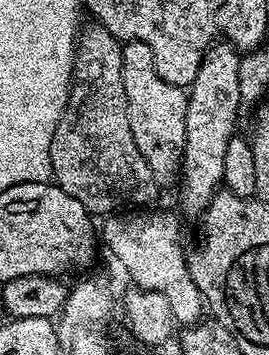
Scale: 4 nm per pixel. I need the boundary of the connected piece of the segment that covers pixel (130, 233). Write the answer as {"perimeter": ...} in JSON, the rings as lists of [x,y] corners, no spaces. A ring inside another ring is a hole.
{"perimeter":[[[139,209],[130,213],[108,216],[101,227],[101,241],[131,277],[130,282],[147,291],[162,293],[172,305],[172,317],[179,325],[200,322],[205,315],[203,294],[194,284],[187,267],[187,251],[183,249],[181,225],[167,211]]]}

